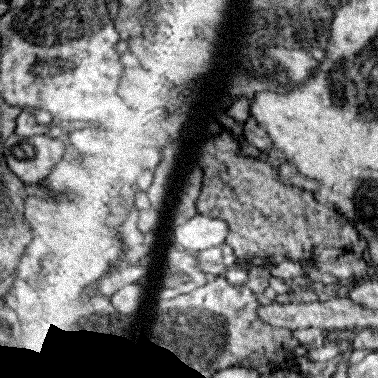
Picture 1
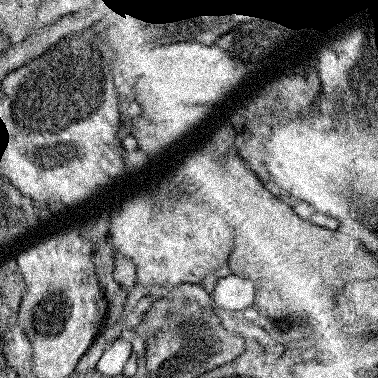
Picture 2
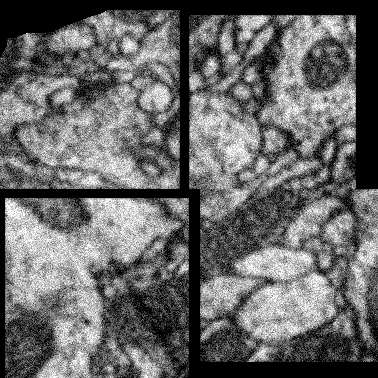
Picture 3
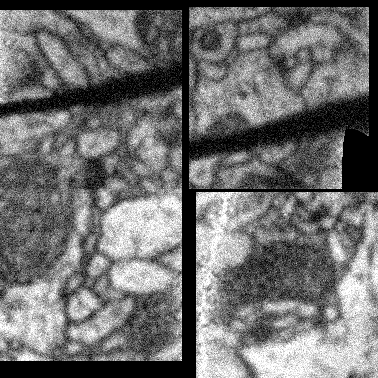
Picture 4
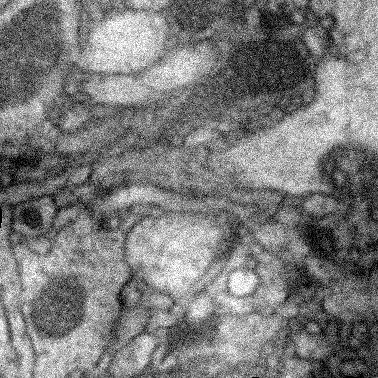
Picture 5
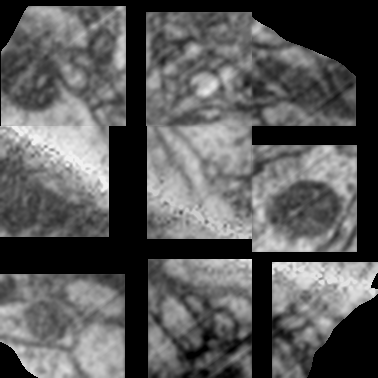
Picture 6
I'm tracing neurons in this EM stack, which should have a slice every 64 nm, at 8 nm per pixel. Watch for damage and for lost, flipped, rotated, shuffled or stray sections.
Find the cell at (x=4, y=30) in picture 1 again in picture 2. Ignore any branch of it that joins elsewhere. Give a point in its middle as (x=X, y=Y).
(x=55, y=133)

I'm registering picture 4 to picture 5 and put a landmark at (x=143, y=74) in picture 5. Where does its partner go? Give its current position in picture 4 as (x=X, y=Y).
(x=150, y=259)

